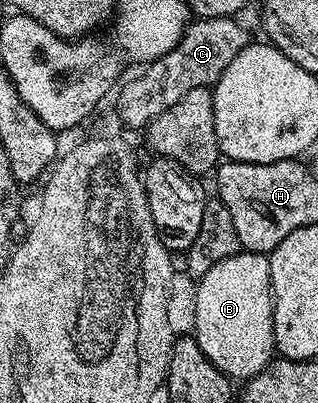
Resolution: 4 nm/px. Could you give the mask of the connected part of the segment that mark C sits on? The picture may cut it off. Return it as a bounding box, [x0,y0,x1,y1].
[116,17,251,129]

